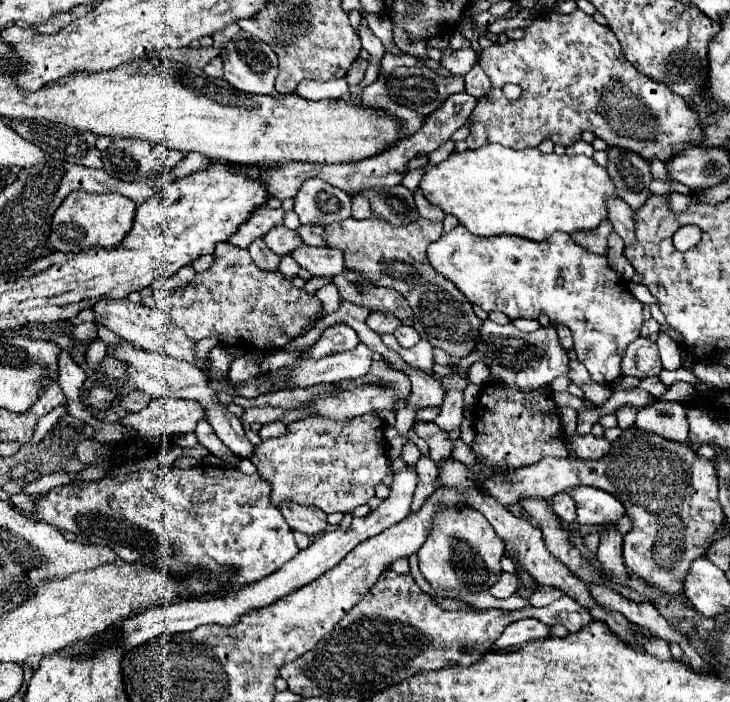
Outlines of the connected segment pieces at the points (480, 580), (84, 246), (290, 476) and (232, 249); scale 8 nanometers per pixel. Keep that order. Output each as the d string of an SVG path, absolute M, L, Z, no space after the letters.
M464 510L464 514L440 514L436 530L428 536L428 542L418 550L420 572L434 590L466 590L482 592L498 582L500 558L504 556L504 542L496 538L488 520L476 510Z
M70 192L52 216L50 242L58 252L82 252L90 248L116 248L132 228L136 204L120 194Z
M376 412L356 416L350 420L330 420L322 416L304 418L288 424L288 432L280 438L264 440L256 446L254 464L262 478L272 488L272 504L296 502L304 506L318 506L326 514L330 512L352 512L356 506L368 504L374 498L376 486L388 478L388 452L384 440L384 420Z
M228 242L216 246L212 268L166 298L166 310L174 326L182 328L192 342L218 338L220 344L242 352L280 350L324 318L324 306L314 294L296 288L280 270L260 270L246 248Z

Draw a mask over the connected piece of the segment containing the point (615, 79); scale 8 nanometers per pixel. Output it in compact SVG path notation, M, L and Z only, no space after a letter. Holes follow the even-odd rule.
M574 10L572 14L540 14L530 26L524 28L522 40L508 40L502 46L492 44L490 48L484 48L478 64L490 76L492 90L488 96L478 100L474 112L468 118L470 134L466 138L466 144L472 150L482 148L488 142L496 142L514 150L534 148L542 140L552 140L560 146L572 146L580 140L580 134L584 130L590 130L608 146L618 146L622 150L638 154L648 162L656 158L668 162L676 156L678 150L686 150L686 146L696 144L704 138L700 118L692 106L678 94L672 94L672 90L666 86L652 82L648 76L632 68L614 32L608 26L594 22L594 18L582 10ZM508 82L514 82L522 88L522 96L518 100L508 100L502 94L502 86Z

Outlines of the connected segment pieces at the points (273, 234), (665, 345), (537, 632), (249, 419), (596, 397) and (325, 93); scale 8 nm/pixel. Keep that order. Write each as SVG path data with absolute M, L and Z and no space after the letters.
M284 226L272 228L272 230L264 236L264 240L268 242L268 248L274 250L276 254L280 254L280 256L282 256L282 254L290 254L290 252L294 252L296 248L304 246L304 240L300 238L300 234L294 232L294 230L288 230L288 228L284 228Z
M664 330L658 332L658 340L656 340L658 348L660 348L660 358L662 358L662 366L664 370L676 370L682 366L680 360L680 346L678 342L674 342Z
M526 618L526 620L516 620L504 628L500 638L496 640L494 648L506 650L512 646L522 646L532 640L542 640L548 638L548 626L542 624L536 618Z
M264 406L264 408L248 408L248 410L244 410L242 422L246 422L246 424L252 424L252 422L270 424L270 422L278 420L282 414L284 414L284 410L270 408L270 406Z
M597 383L580 387L584 392L584 397L591 401L595 406L602 406L613 394L613 390Z
M346 78L332 82L300 82L296 94L306 100L338 100L348 92Z

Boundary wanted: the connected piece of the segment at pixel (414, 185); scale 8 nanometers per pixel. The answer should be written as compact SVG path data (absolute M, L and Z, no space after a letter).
M422 168L414 171L409 171L402 180L402 185L411 191L415 191L418 188L418 184L422 178Z

